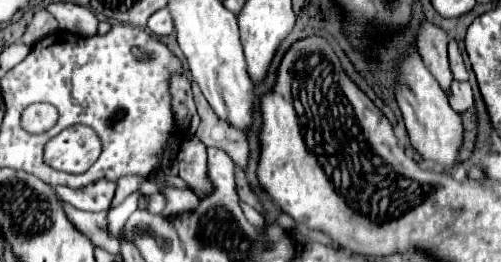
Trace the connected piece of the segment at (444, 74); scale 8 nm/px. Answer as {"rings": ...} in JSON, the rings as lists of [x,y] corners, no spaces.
{"rings":[[[421,22],[421,28],[419,28],[419,34],[415,36],[415,40],[417,40],[417,50],[419,50],[425,66],[435,76],[439,86],[443,90],[447,90],[447,86],[453,80],[451,70],[449,70],[449,58],[447,58],[449,36],[439,26],[435,26],[431,22]]]}

